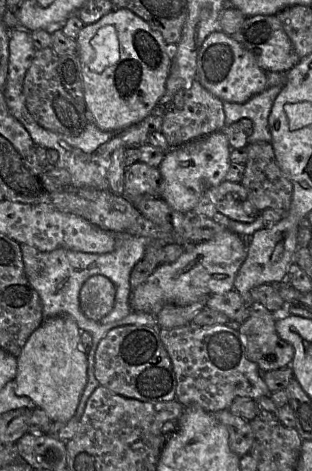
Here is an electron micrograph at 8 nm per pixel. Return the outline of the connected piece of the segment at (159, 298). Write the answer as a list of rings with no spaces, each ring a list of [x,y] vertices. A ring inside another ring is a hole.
[[[226,229],[210,240],[185,248],[176,261],[160,264],[144,283],[132,290],[132,311],[157,315],[166,305],[185,306],[234,289],[235,277],[247,257],[247,241],[242,236]]]

